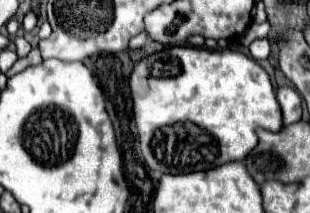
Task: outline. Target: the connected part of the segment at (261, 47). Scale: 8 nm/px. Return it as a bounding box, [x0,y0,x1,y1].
[250,38,270,60]

